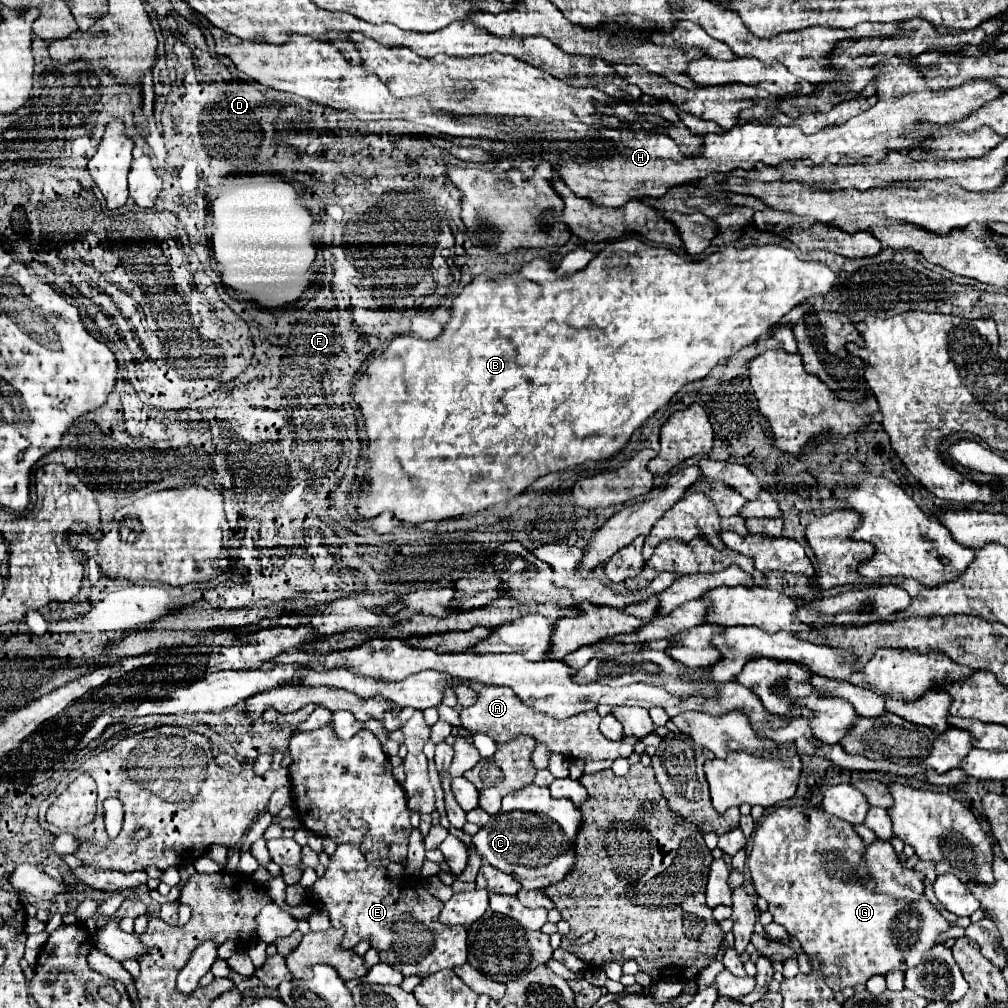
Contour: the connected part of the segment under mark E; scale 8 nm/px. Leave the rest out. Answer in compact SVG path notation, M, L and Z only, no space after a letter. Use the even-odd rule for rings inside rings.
M337 846L325 876L311 888L317 900L321 900L321 906L329 912L331 924L335 928L345 928L343 948L353 948L359 940L371 940L371 946L379 950L381 962L397 968L403 976L429 976L431 972L467 962L467 930L463 926L445 926L437 920L443 902L433 898L425 886L415 886L413 892L401 892L403 884L391 882L385 868L369 866L357 846ZM407 922L423 924L425 930L435 936L425 944L415 936L415 932L419 934L423 928L405 928Z

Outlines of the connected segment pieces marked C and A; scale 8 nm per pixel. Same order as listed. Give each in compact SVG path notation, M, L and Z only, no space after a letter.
M529 784L503 798L501 810L473 836L473 844L485 862L515 876L525 890L543 890L571 874L579 828L581 810L569 798L555 800L547 788Z
M483 686L477 694L477 702L471 708L465 708L461 712L461 722L463 722L465 730L469 730L469 734L483 732L489 738L493 738L495 744L511 742L519 734L533 736L537 742L547 744L553 754L563 754L569 760L575 760L575 758L581 758L585 762L589 762L589 760L617 760L617 758L629 758L633 754L631 744L613 742L601 734L601 730L599 730L601 716L597 714L597 710L589 710L585 714L577 714L577 716L567 718L567 720L557 720L557 718L551 718L543 712L533 712L533 708L525 706L515 696L513 690L503 688L503 686Z

